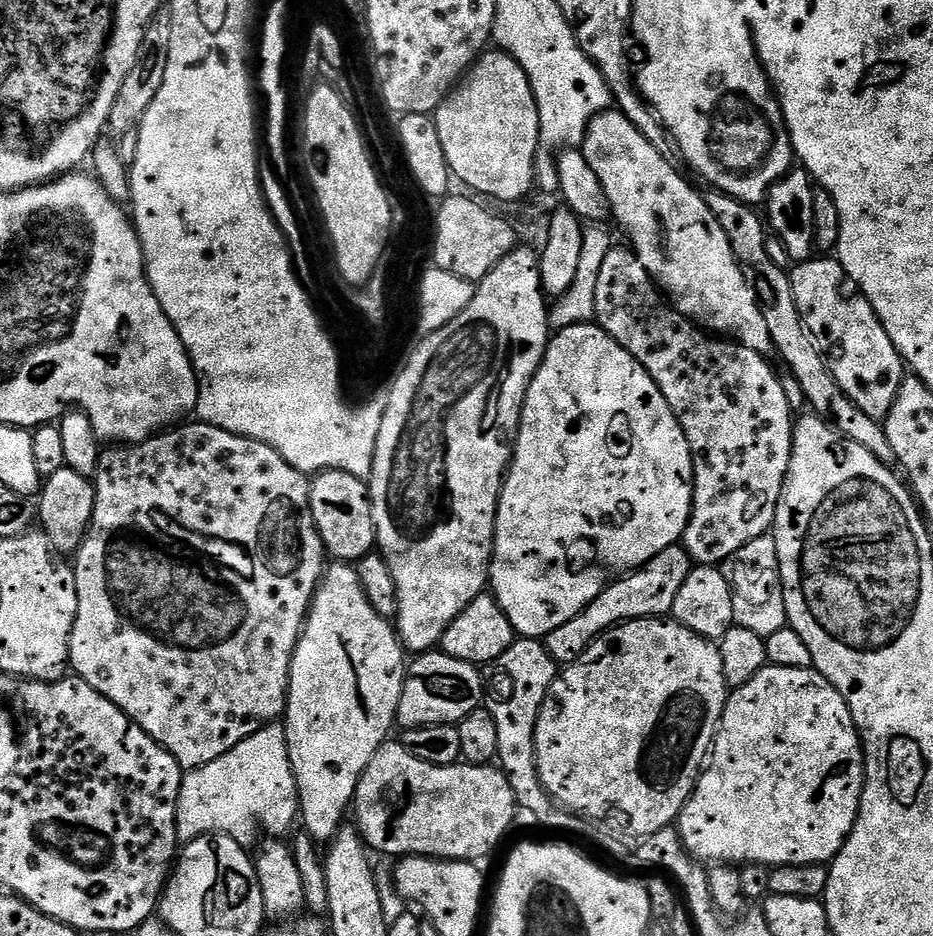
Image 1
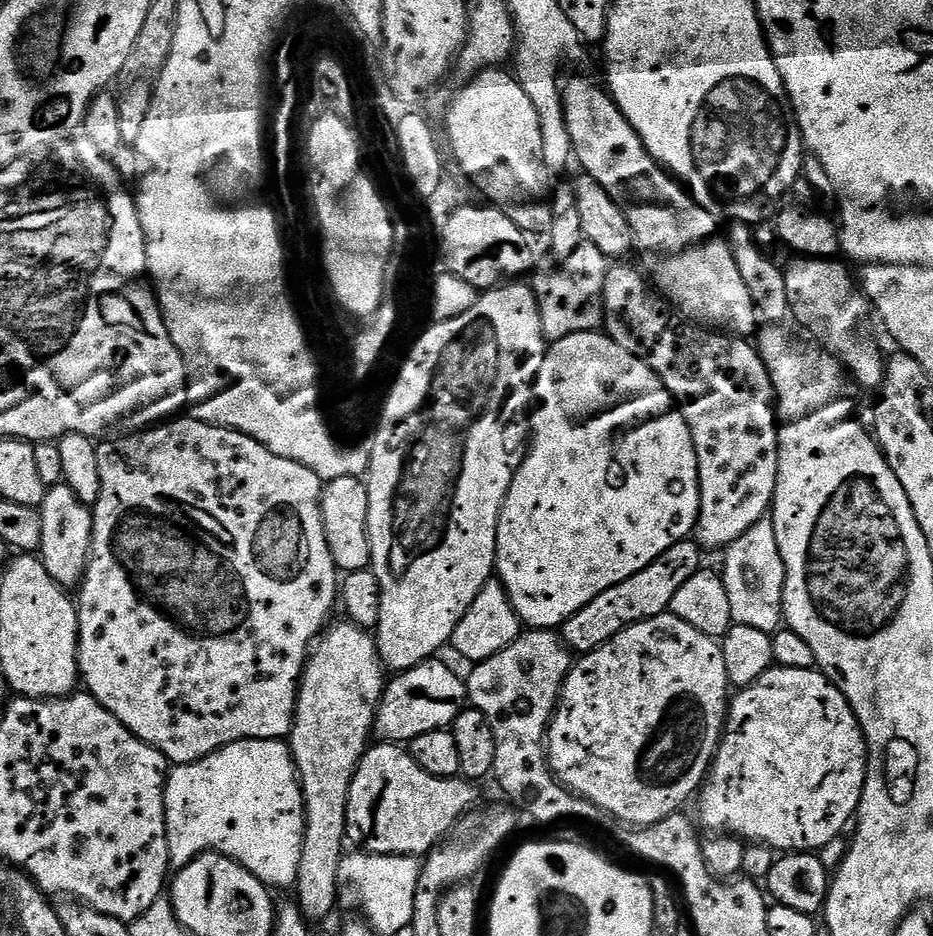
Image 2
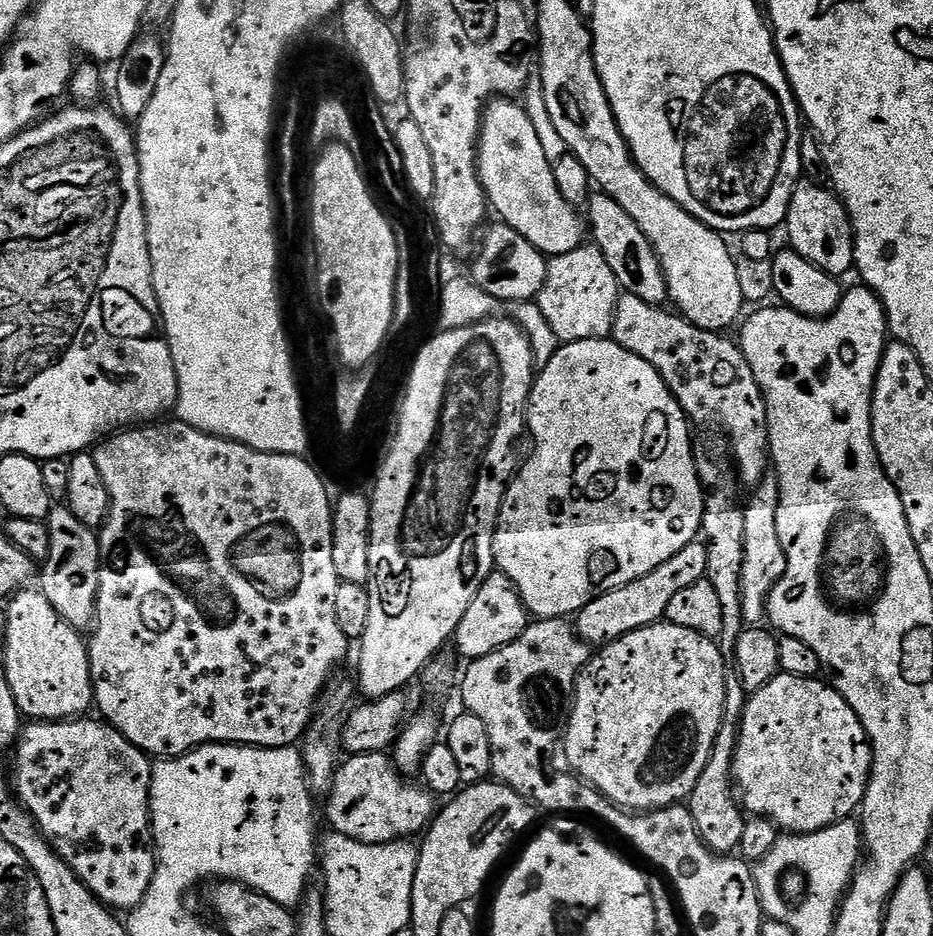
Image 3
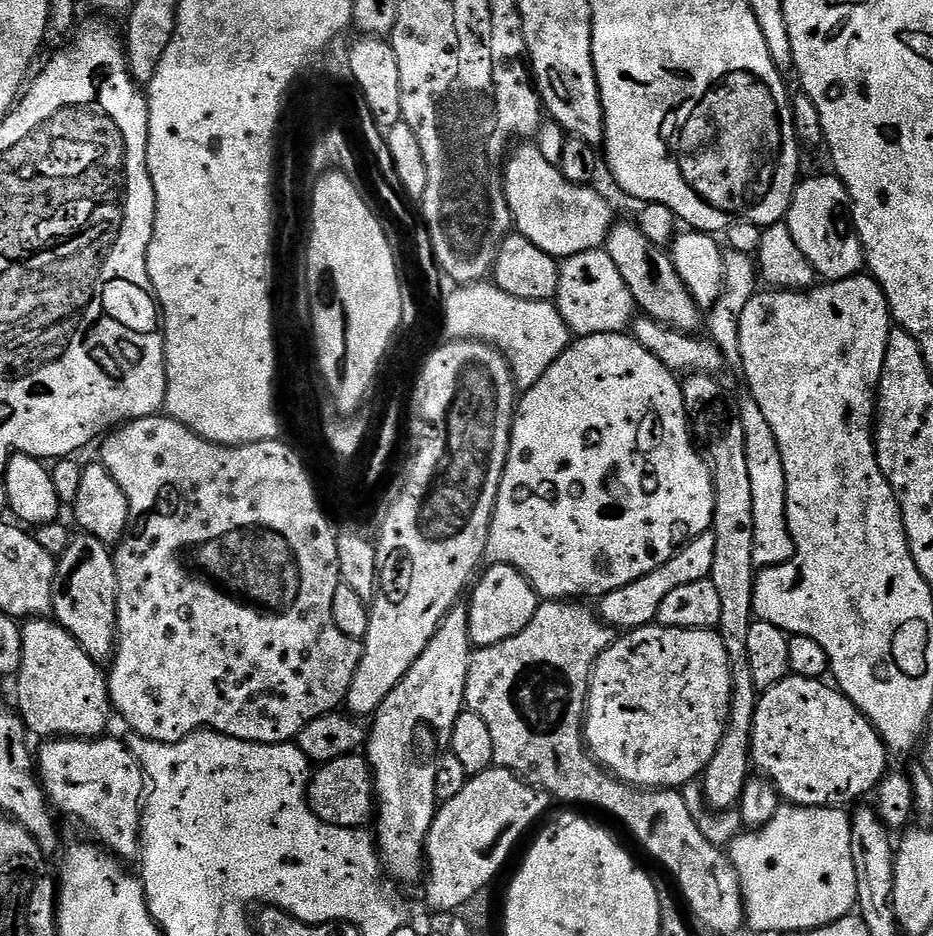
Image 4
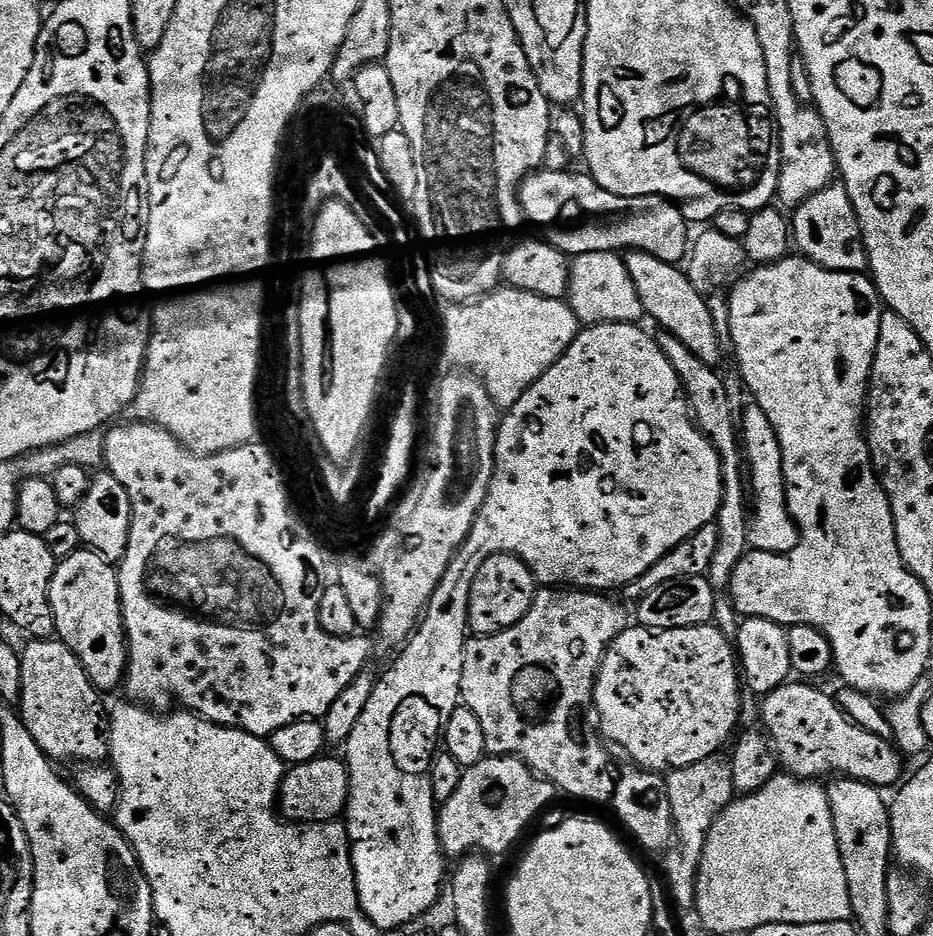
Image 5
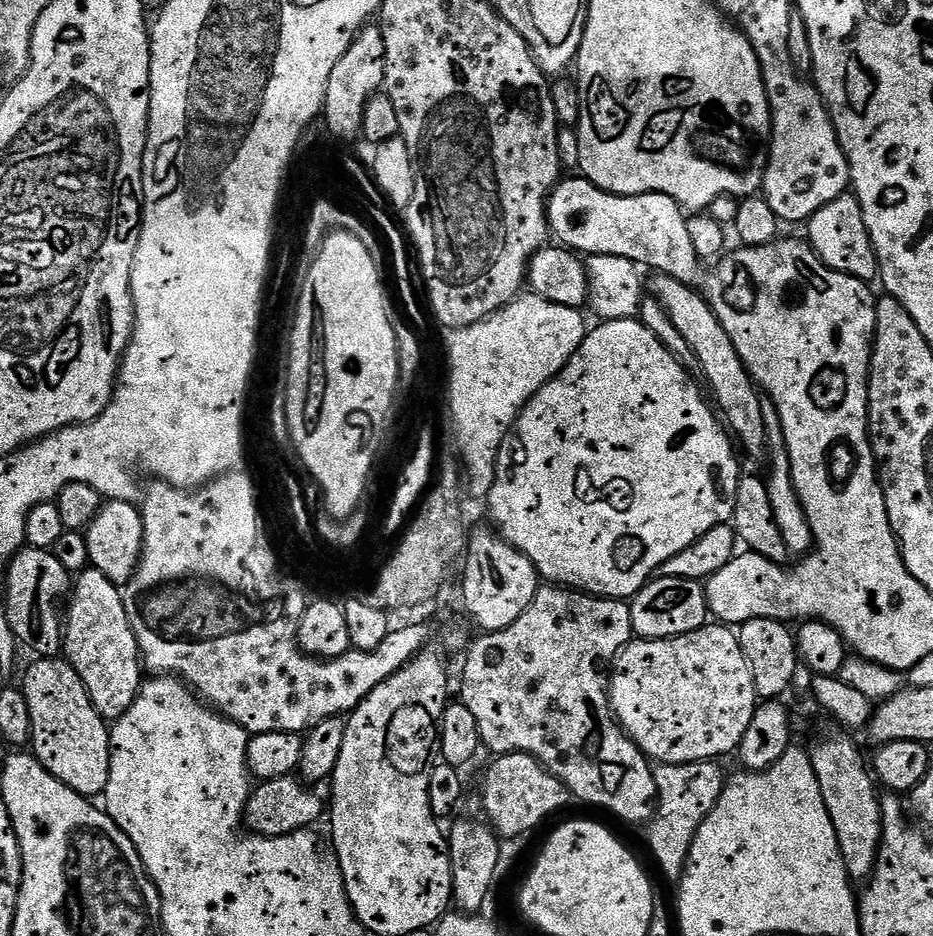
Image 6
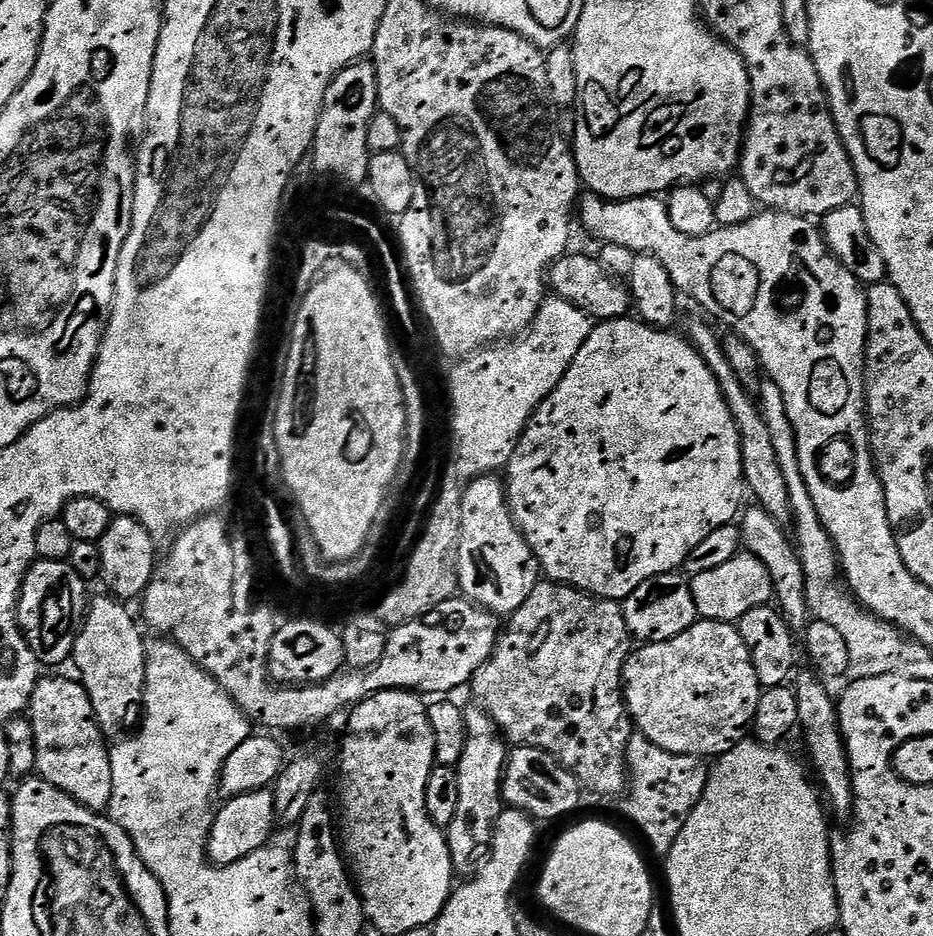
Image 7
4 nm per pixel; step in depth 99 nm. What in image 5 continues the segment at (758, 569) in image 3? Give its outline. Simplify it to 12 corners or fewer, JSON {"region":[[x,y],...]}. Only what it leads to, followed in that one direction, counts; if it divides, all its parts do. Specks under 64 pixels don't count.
{"region":[[752,404],[738,424],[752,466],[756,550],[791,550],[782,446]]}

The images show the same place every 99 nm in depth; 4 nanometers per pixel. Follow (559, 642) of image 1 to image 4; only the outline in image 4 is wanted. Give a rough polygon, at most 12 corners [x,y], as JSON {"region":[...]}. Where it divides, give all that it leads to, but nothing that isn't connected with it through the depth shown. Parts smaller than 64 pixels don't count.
{"region":[[712,531],[599,597],[612,630],[649,627],[670,590],[709,579]]}

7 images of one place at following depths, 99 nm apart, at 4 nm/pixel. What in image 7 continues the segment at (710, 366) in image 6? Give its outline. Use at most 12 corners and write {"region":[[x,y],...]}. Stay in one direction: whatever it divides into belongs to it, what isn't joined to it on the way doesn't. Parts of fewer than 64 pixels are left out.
{"region":[[686,334],[712,367],[738,426],[747,491],[793,523],[786,474],[757,397],[738,380],[721,337]]}

